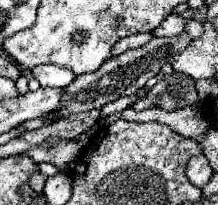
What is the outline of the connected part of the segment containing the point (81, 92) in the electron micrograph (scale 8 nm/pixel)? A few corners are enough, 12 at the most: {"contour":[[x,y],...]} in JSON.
{"contour":[[187,32],[151,38],[65,86],[47,120],[103,108],[135,94]]}

